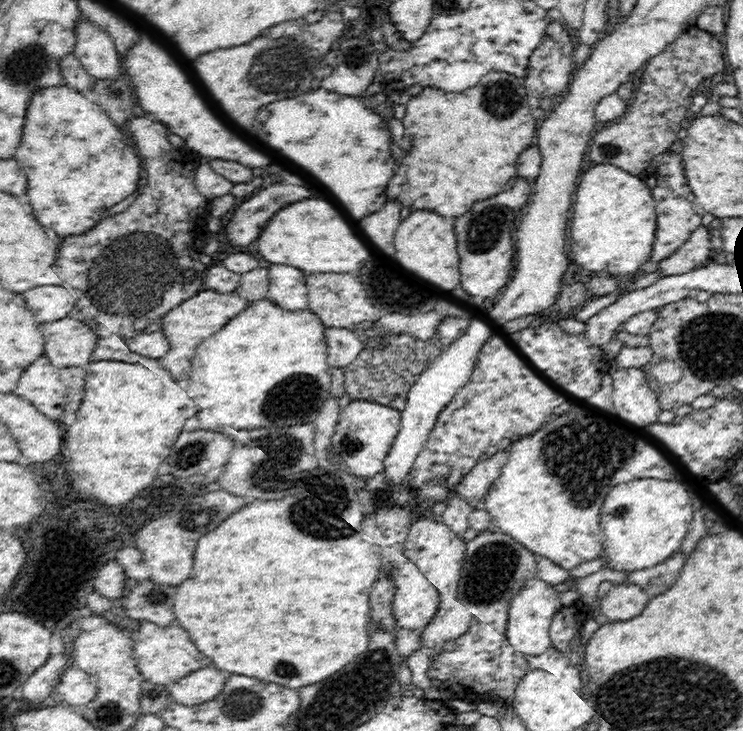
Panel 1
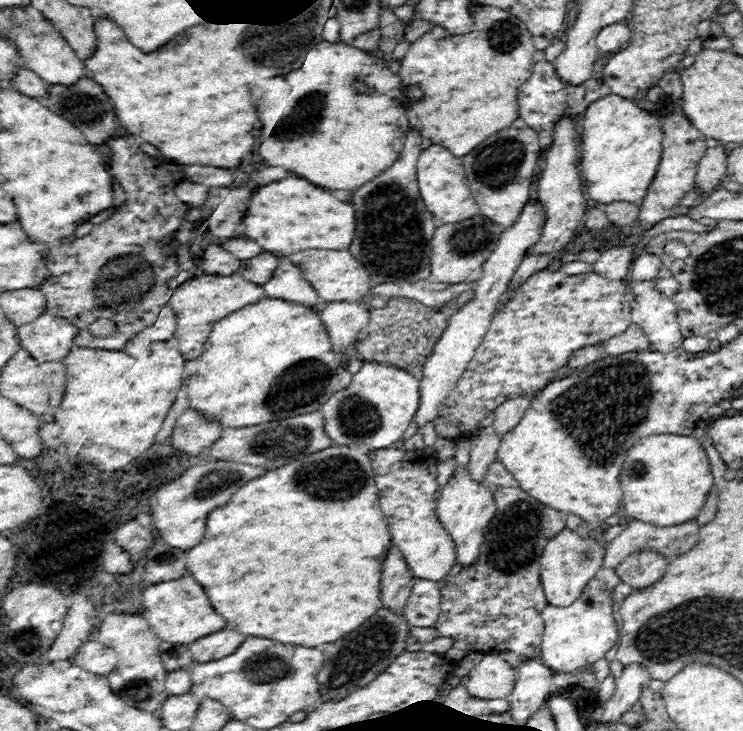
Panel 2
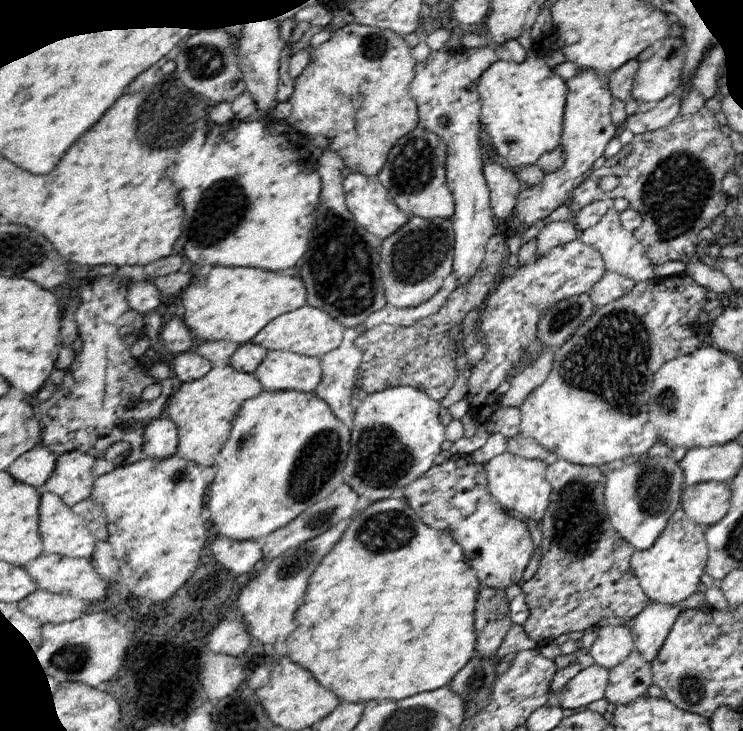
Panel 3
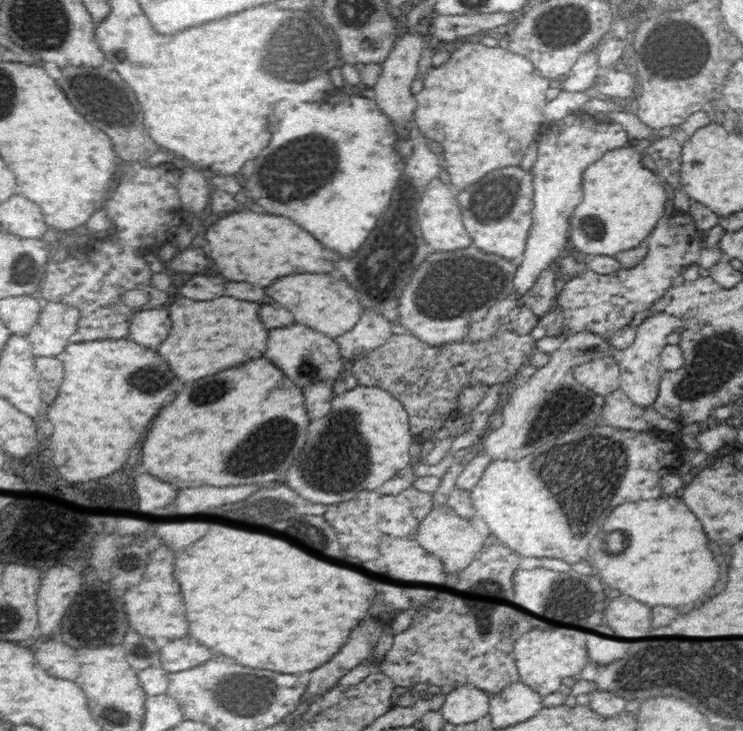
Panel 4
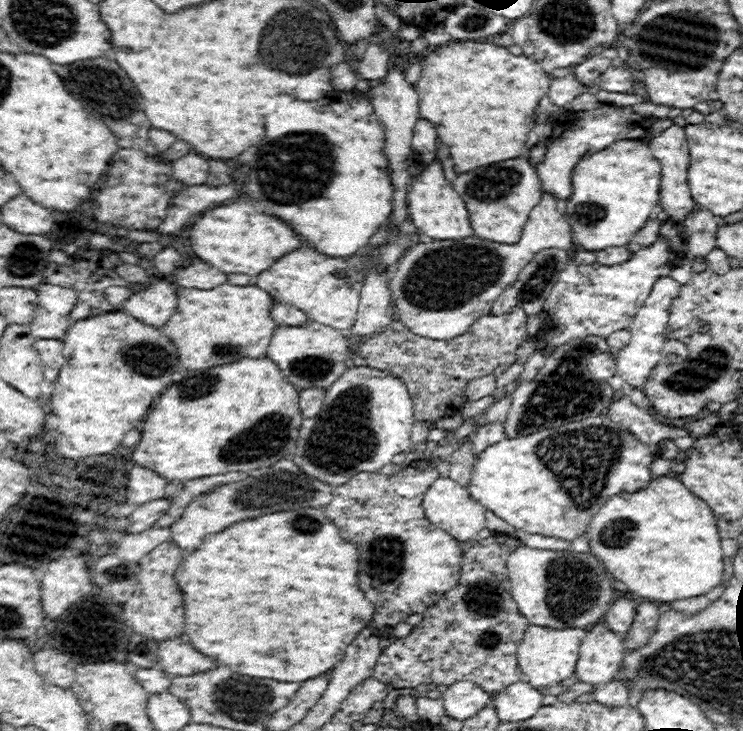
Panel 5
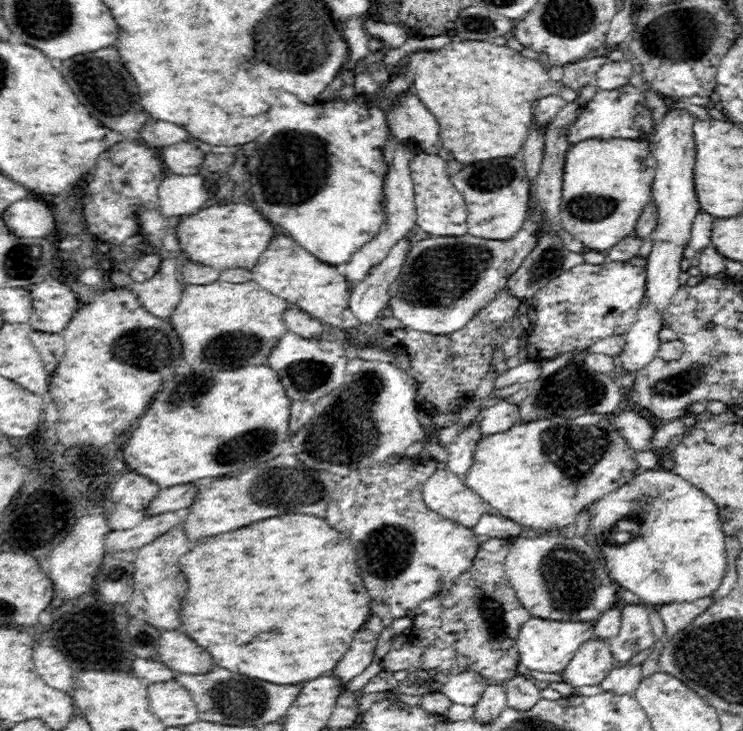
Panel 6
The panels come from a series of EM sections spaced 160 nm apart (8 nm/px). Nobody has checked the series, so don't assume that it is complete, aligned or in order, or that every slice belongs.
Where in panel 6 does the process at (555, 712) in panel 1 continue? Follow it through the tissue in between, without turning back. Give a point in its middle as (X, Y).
(544, 646)

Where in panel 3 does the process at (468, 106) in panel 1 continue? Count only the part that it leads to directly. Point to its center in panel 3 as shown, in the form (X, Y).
(355, 89)

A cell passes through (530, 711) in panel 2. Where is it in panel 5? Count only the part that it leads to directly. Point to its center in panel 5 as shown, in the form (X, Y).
(518, 702)

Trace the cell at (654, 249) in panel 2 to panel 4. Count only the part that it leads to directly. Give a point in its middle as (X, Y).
(720, 334)

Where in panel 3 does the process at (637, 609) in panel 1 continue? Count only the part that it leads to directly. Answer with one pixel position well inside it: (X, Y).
(706, 502)

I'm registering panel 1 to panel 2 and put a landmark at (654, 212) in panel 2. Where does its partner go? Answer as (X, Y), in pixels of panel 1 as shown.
(640, 275)

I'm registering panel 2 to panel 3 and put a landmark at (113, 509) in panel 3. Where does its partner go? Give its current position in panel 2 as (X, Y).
(75, 376)

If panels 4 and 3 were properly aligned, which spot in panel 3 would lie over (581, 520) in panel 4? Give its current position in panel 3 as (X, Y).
(625, 399)

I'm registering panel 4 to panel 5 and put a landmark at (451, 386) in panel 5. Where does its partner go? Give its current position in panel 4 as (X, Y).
(449, 396)

